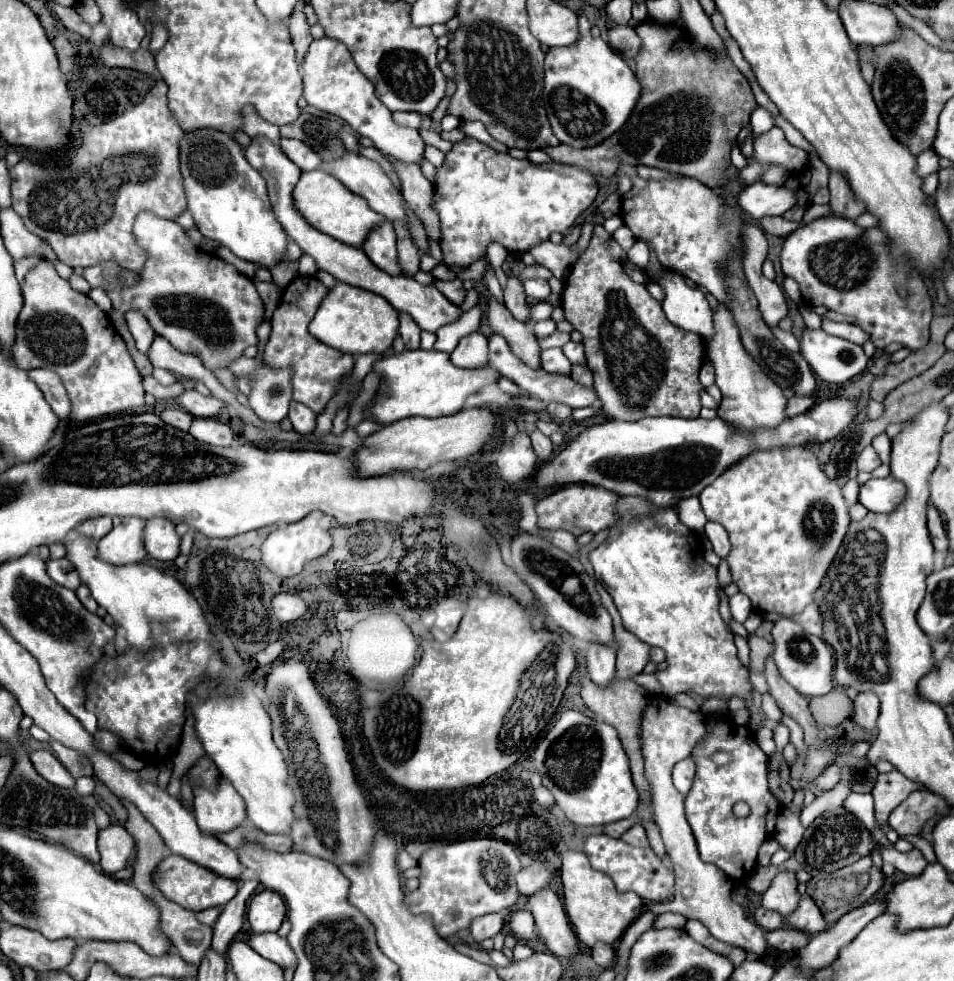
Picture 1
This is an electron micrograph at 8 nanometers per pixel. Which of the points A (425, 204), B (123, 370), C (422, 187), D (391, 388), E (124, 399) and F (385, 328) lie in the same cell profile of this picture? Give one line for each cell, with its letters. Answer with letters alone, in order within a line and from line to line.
A C
B E
D
F

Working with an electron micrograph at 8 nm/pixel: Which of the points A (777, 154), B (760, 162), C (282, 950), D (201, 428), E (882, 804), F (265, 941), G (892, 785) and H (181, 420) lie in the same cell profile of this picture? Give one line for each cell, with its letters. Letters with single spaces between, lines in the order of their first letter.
A B
C F
D
E G
H

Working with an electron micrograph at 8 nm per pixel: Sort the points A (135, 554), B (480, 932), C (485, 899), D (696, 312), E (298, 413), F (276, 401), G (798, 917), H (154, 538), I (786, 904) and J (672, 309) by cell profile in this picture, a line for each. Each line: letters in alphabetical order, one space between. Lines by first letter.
A
B
C
D J
E
F
G
H
I

